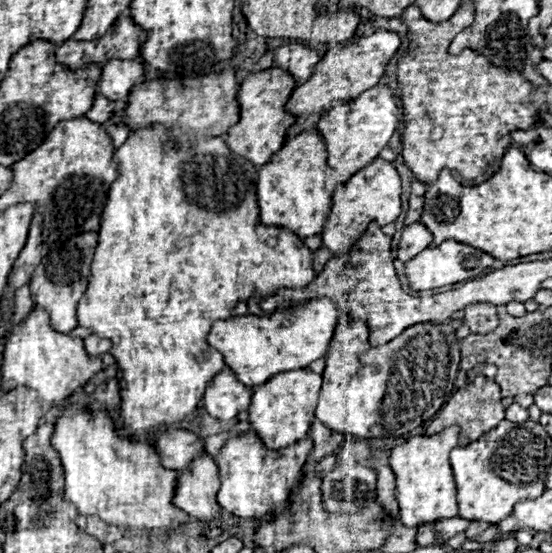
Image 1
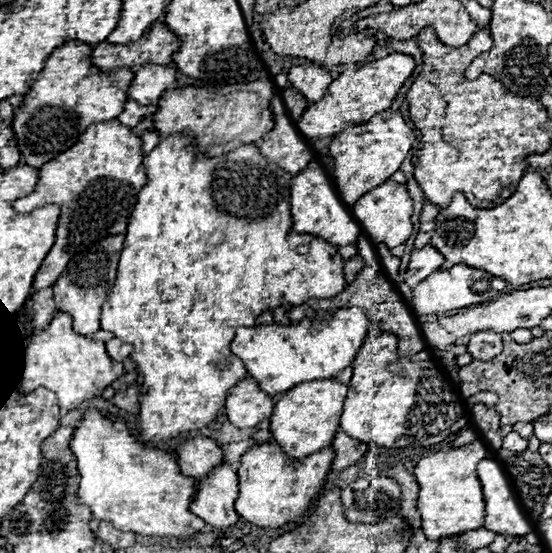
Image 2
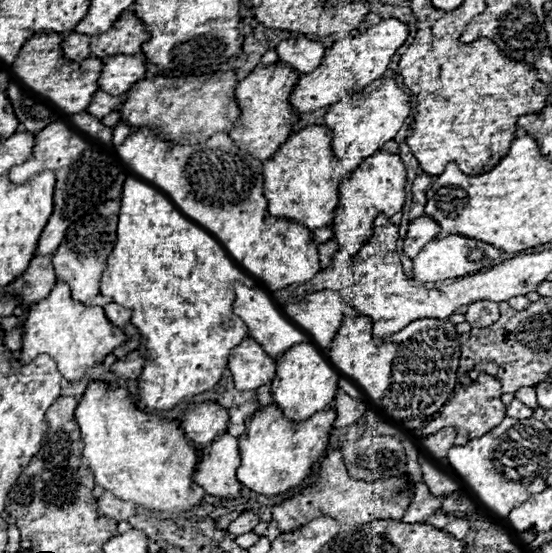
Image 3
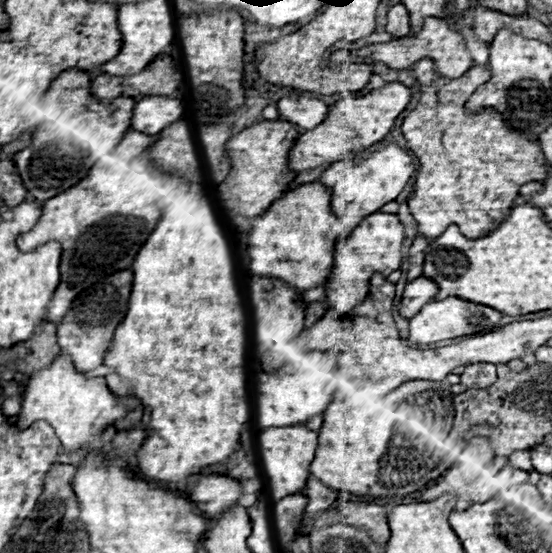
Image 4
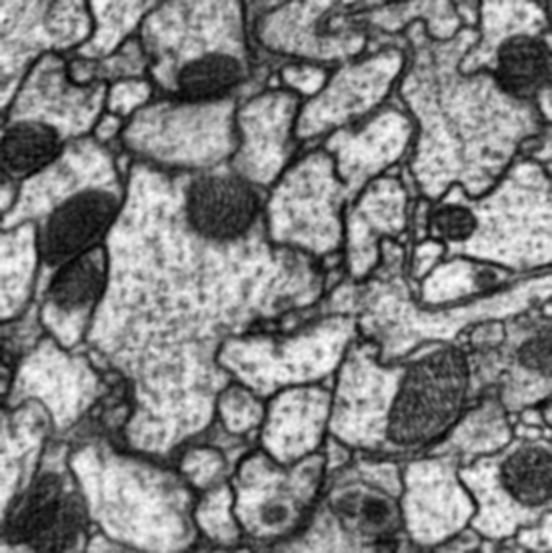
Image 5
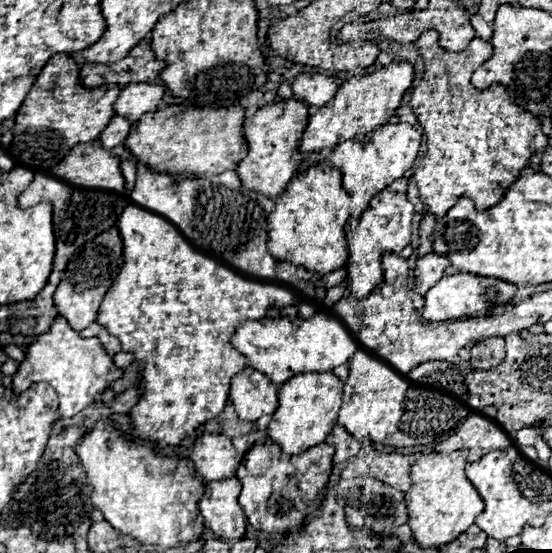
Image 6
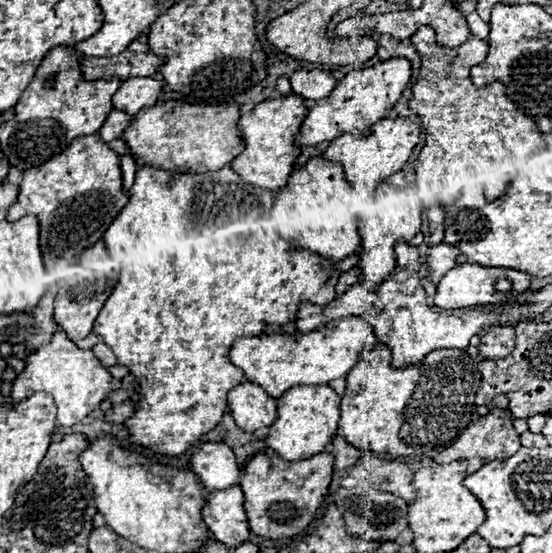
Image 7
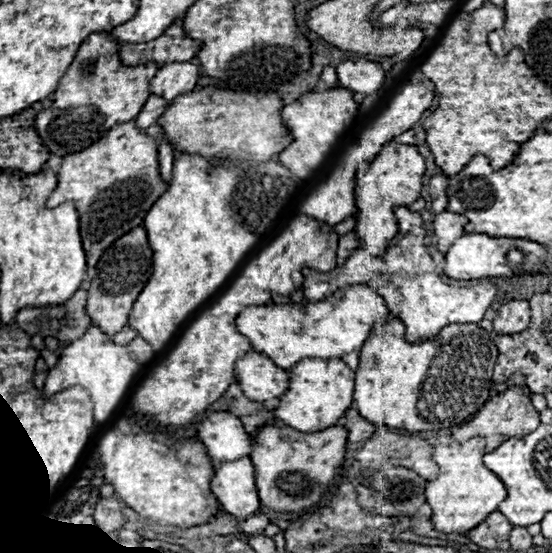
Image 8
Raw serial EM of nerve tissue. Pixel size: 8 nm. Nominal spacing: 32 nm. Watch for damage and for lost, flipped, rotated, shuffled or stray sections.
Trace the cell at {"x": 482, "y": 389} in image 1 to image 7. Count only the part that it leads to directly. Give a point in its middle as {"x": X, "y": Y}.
{"x": 492, "y": 437}

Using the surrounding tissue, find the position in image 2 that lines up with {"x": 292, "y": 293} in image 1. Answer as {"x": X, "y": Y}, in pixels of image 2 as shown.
{"x": 320, "y": 301}

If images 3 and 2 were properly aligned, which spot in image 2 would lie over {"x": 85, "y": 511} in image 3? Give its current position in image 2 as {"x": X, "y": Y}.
{"x": 80, "y": 542}

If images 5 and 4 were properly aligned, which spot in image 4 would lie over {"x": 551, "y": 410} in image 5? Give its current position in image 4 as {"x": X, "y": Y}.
{"x": 539, "y": 455}

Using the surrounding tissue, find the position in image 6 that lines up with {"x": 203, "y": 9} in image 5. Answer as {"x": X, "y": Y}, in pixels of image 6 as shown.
{"x": 217, "y": 13}

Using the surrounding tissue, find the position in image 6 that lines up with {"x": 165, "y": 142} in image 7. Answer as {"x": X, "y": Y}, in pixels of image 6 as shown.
{"x": 165, "y": 148}

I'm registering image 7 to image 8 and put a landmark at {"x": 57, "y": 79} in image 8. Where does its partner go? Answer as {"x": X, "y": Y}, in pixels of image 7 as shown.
{"x": 18, "y": 93}

